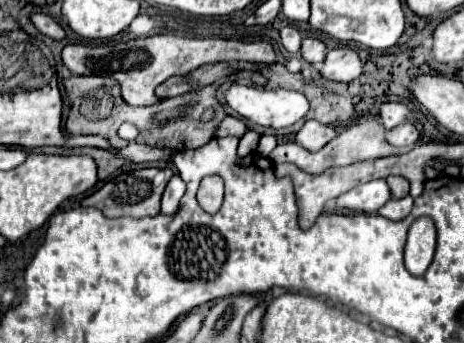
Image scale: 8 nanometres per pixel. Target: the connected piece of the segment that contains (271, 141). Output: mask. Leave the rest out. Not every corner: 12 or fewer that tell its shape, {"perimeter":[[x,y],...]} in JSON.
{"perimeter":[[275,134],[261,136],[257,152],[269,156],[277,146]]}

